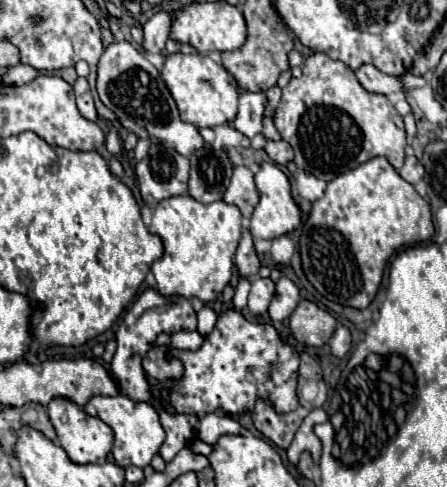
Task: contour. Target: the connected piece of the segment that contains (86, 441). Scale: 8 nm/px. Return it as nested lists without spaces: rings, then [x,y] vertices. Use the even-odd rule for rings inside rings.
[[[53,399],[47,405],[47,413],[51,417],[51,423],[57,431],[59,443],[65,449],[65,453],[69,455],[69,459],[73,463],[97,463],[101,459],[107,459],[107,455],[113,449],[113,431],[109,425],[105,425],[101,419],[87,415],[79,405],[67,401],[67,399]]]

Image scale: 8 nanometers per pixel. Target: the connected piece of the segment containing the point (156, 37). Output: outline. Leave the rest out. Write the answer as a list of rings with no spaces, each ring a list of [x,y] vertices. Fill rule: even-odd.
[[[159,11],[143,25],[145,31],[143,47],[147,53],[159,53],[165,49],[165,43],[171,35],[171,21],[173,21],[171,11]]]

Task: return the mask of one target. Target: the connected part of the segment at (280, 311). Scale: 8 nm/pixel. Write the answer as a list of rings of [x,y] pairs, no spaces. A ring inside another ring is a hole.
[[[281,277],[277,281],[277,289],[269,305],[269,317],[273,321],[285,321],[297,307],[299,299],[301,297],[299,297],[299,289],[295,287],[295,283],[289,281],[287,277]]]

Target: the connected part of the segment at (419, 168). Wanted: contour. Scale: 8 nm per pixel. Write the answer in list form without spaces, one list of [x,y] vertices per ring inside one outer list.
[[[411,155],[411,157],[405,159],[405,165],[401,167],[399,175],[401,175],[405,181],[409,181],[411,185],[415,185],[415,183],[419,183],[419,181],[423,179],[425,169],[423,169],[423,165],[417,161],[417,157]]]

